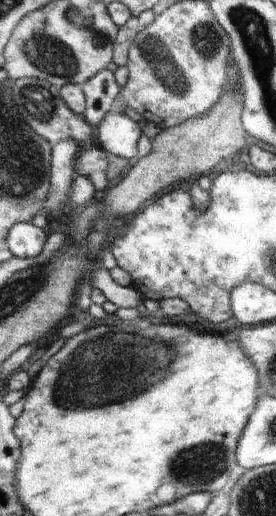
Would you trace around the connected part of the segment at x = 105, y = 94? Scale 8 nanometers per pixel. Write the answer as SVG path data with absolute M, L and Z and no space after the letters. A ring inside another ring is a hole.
M105 69L97 72L88 82L79 85L85 91L85 111L82 117L92 126L98 127L104 122L106 112L110 110L120 90L114 80L114 74Z

